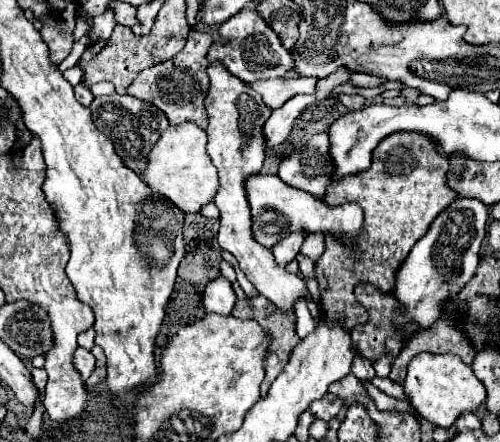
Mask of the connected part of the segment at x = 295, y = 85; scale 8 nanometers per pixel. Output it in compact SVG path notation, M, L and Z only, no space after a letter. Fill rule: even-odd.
M289 78L289 80L257 80L249 88L257 90L263 96L263 102L269 108L281 108L289 98L297 94L313 94L317 86L315 78Z

